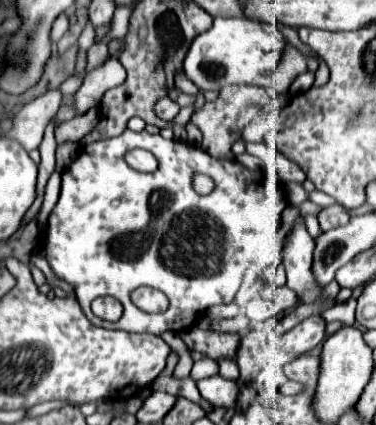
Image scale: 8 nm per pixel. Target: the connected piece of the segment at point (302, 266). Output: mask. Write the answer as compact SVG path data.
M297 219L283 247L283 267L287 273L287 287L301 297L301 303L315 303L321 295L321 287L311 275L313 249L313 237L307 233L303 219Z

